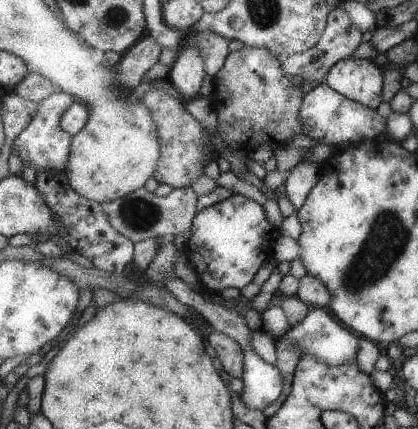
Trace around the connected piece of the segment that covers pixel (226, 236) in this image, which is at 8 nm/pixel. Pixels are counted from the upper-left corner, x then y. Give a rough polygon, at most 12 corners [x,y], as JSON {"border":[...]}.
{"border":[[234,193],[201,210],[185,250],[210,294],[251,284],[281,235]]}

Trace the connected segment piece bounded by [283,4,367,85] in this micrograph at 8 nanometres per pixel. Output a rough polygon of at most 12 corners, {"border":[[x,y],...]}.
{"border":[[339,4],[310,51],[284,58],[285,76],[326,83],[366,33]]}

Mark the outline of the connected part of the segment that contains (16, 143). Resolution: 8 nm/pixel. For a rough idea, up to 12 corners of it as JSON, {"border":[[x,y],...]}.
{"border":[[61,91],[38,102],[35,118],[12,142],[22,162],[67,168],[73,135],[63,114],[75,96]]}

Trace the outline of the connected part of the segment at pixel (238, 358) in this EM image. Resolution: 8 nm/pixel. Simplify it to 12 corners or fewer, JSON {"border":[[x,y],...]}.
{"border":[[209,335],[229,376],[242,380],[246,352],[232,336]]}

